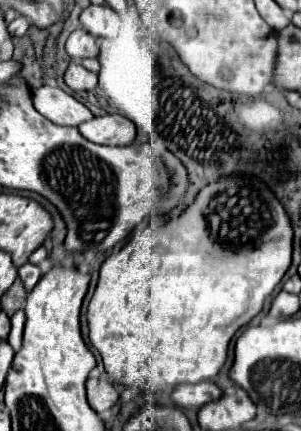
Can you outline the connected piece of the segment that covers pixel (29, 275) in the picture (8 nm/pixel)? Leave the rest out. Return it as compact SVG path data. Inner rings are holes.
M26 263L26 265L22 265L22 267L18 269L18 275L20 275L20 279L24 281L24 287L26 287L26 289L32 289L32 287L40 281L43 273L37 265Z

